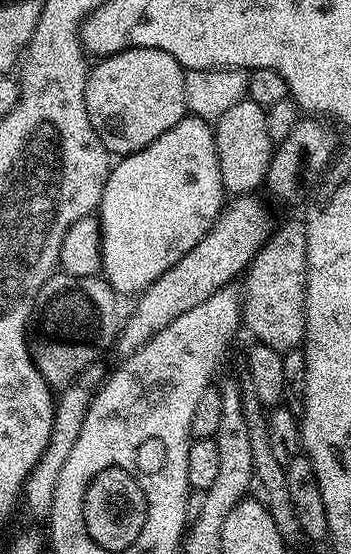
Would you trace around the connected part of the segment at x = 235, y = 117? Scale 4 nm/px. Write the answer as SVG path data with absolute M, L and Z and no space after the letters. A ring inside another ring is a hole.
M247 96L217 118L213 135L219 156L219 172L226 191L233 196L260 191L275 149L271 136L267 136L265 107L255 104Z

